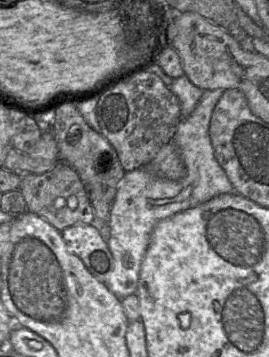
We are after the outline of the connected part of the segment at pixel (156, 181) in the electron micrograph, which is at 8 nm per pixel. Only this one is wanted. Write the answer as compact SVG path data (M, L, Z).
M220 89L204 91L194 111L180 121L173 142L186 167L184 178L178 181L162 179L155 176L146 167L140 167L125 172L118 185L110 208L110 237L107 242L114 259L114 268L105 284L120 302L137 291L141 263L158 222L219 195L234 192L225 171L215 158L209 135L211 116L223 91Z

